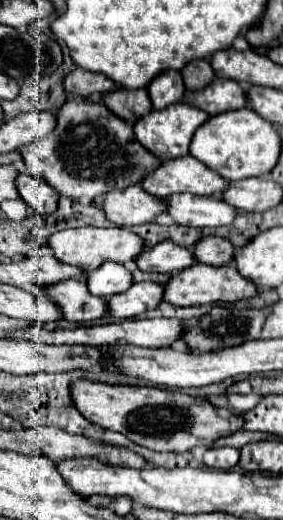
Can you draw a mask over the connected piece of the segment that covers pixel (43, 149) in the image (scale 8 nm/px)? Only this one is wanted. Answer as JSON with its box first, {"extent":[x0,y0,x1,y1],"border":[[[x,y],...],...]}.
{"extent":[20,89,160,203],"border":[[[120,89],[104,97],[104,103],[112,113],[94,101],[66,101],[58,111],[56,129],[20,151],[30,175],[46,179],[60,195],[80,203],[96,203],[116,187],[126,189],[130,185],[140,185],[140,181],[160,165],[160,161],[140,145],[130,125],[152,111],[148,89]]]}

